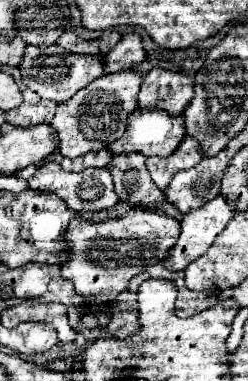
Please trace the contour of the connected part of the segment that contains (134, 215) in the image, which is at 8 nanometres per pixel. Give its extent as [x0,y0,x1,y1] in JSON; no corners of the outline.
[62,211,180,303]

